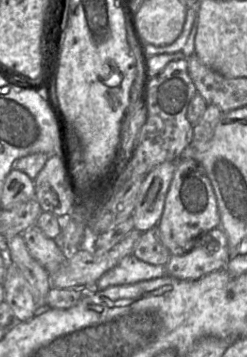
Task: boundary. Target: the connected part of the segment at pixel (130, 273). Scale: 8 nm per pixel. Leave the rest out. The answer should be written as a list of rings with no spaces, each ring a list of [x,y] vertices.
[[[131,254],[103,274],[96,284],[100,291],[111,286],[134,284],[144,280],[161,278],[165,275],[165,266],[148,264]]]

